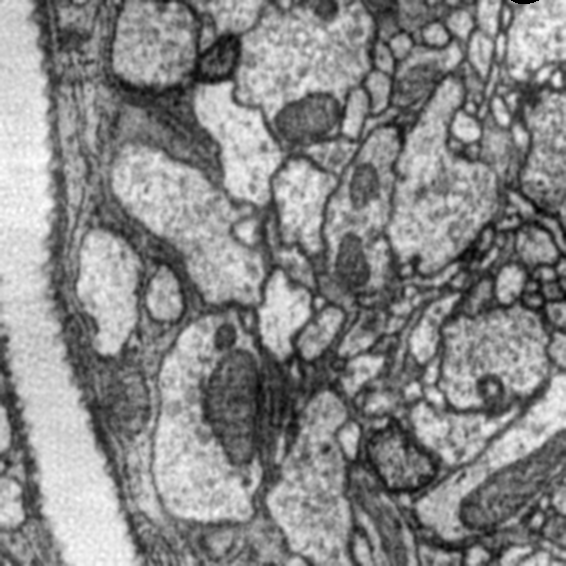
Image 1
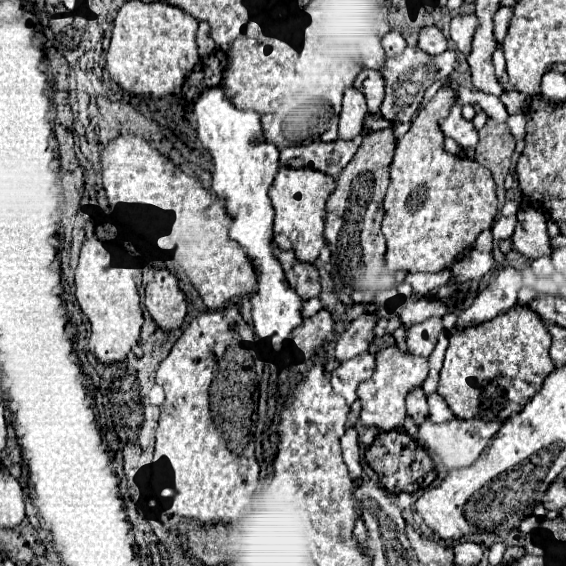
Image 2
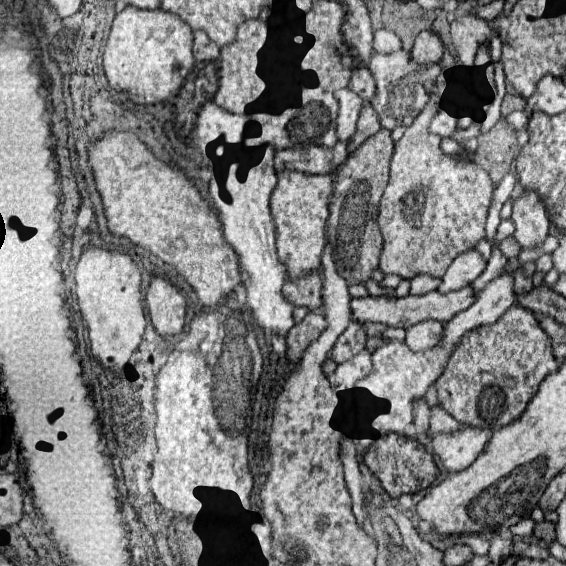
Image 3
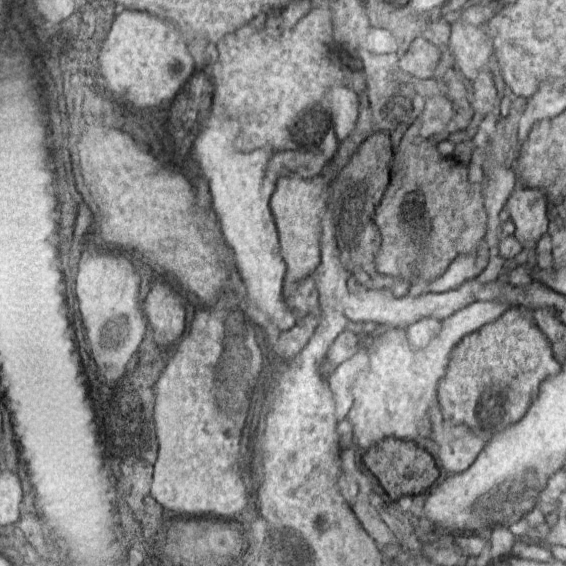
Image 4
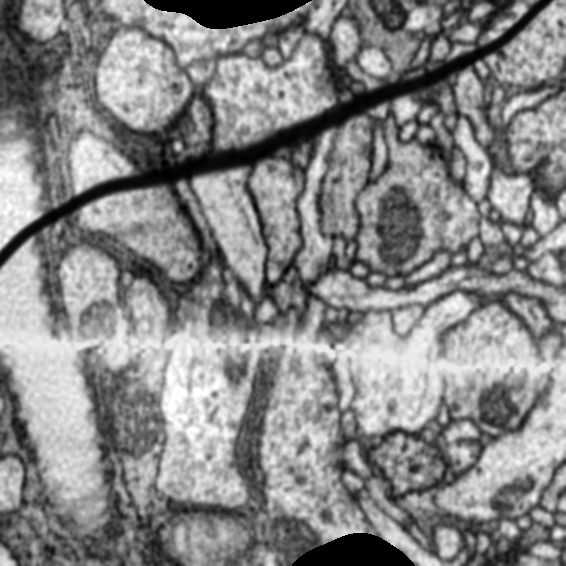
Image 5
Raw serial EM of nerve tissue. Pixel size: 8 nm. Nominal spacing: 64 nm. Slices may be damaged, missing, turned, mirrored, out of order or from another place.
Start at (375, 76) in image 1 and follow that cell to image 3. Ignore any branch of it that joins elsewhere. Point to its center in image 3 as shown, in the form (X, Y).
(362, 83)

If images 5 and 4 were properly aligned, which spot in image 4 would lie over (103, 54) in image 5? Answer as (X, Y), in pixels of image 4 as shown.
(105, 39)

